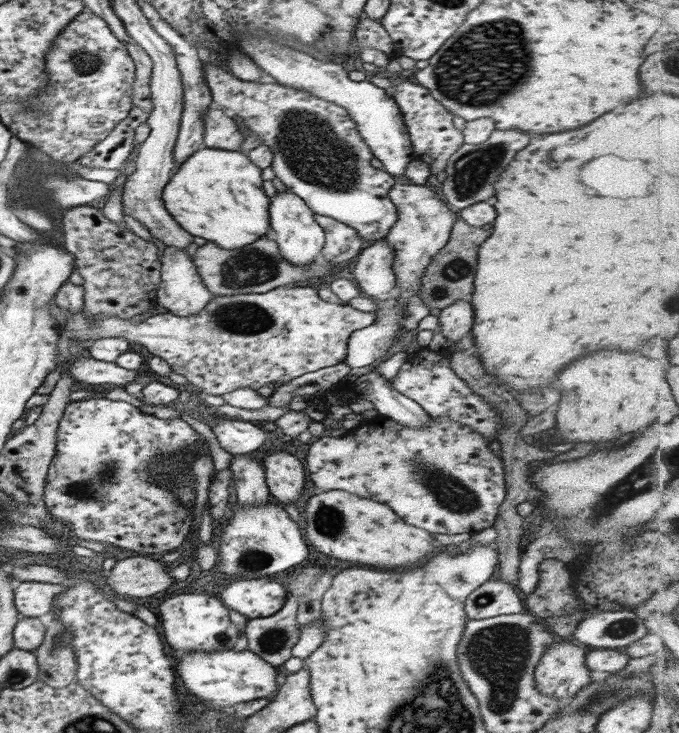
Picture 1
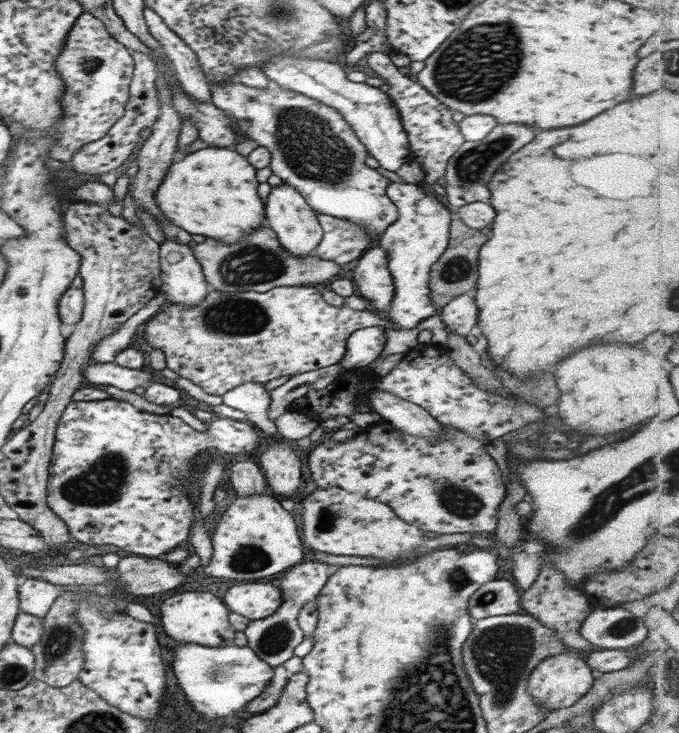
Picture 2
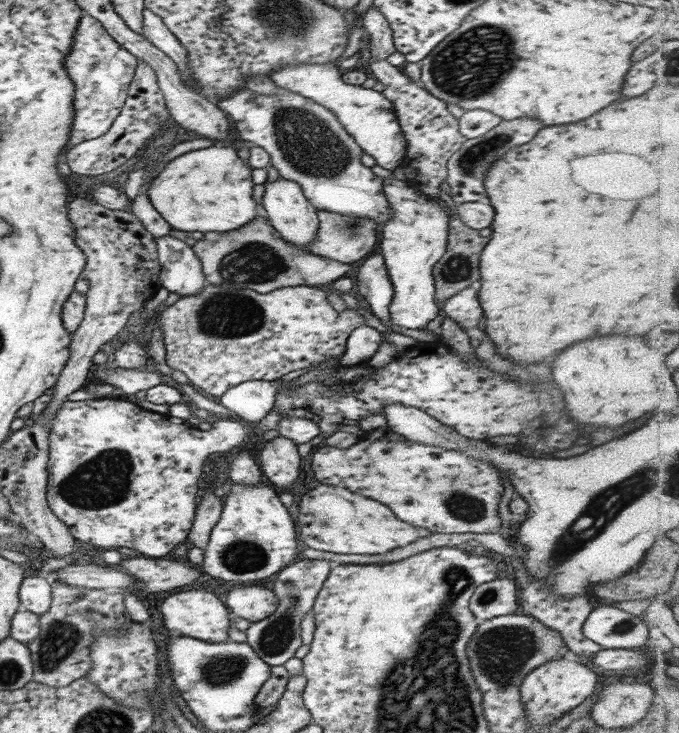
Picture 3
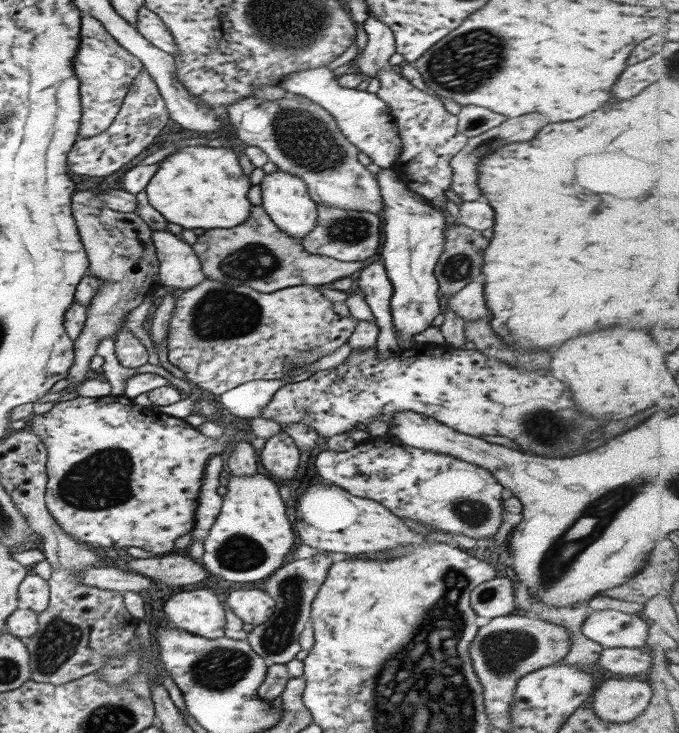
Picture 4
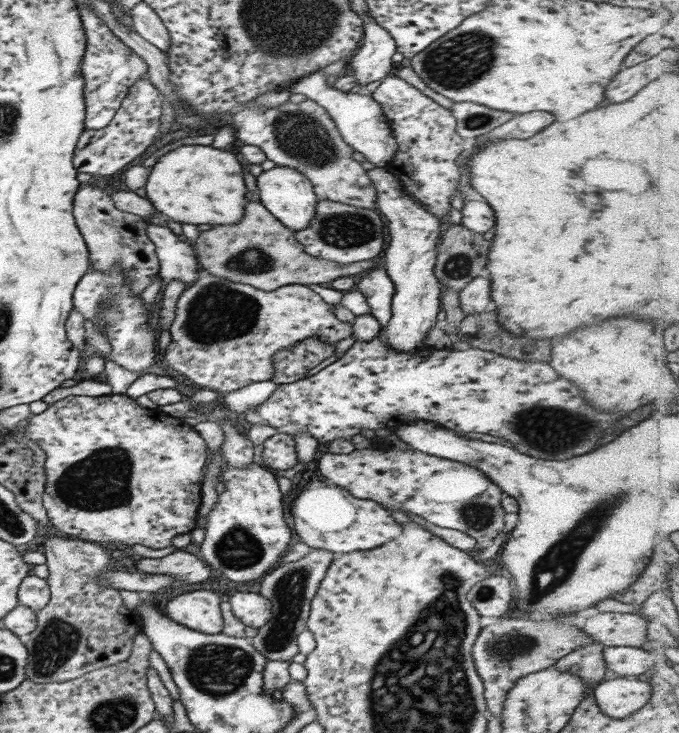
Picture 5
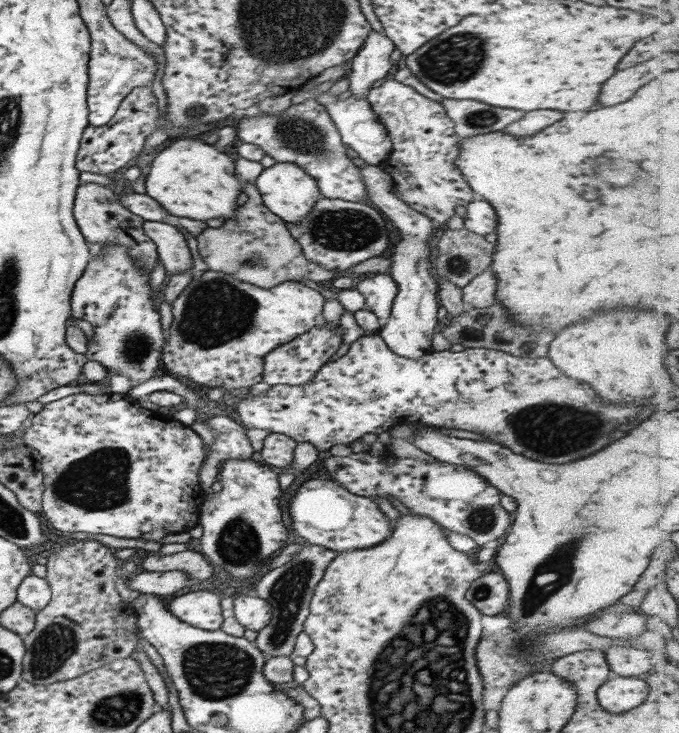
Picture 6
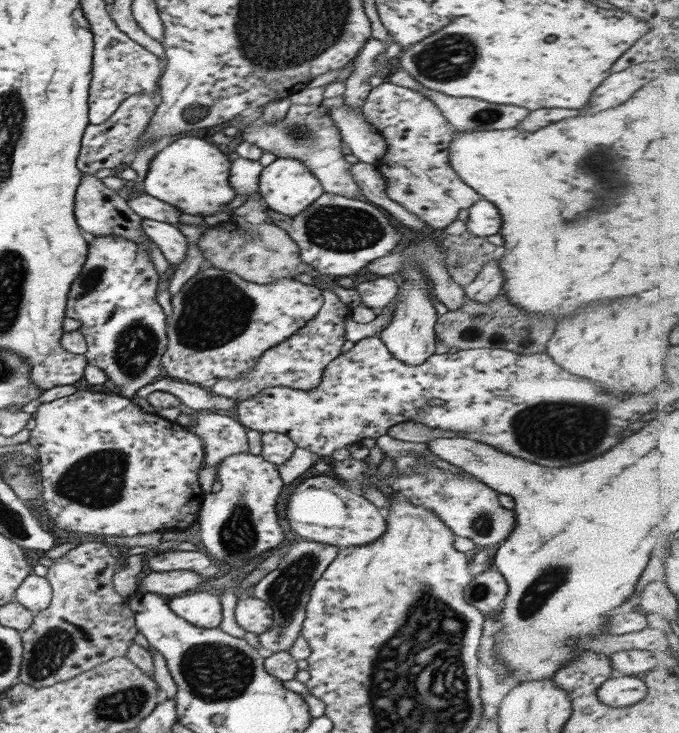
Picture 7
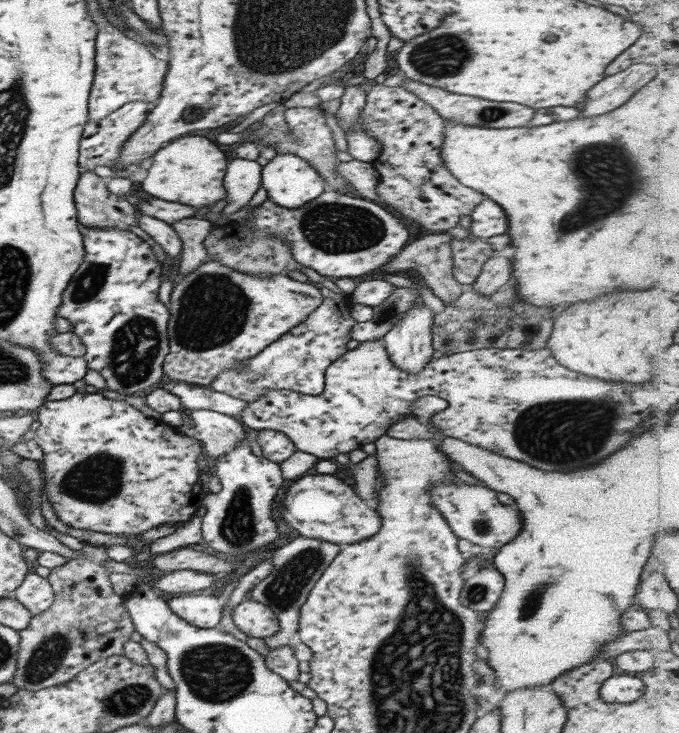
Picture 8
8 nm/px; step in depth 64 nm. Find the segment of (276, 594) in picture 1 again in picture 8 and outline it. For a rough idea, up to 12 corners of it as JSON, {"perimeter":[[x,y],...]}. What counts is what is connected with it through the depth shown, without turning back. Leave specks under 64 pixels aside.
{"perimeter":[[246,599],[233,610],[234,624],[252,638],[280,628],[272,610]]}

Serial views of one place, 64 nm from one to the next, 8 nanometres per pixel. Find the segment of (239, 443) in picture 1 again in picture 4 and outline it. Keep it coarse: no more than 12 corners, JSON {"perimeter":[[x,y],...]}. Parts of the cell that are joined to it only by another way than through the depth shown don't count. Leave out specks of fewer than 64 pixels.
{"perimeter":[[125,395],[29,418],[48,513],[158,556],[190,534],[221,439]]}

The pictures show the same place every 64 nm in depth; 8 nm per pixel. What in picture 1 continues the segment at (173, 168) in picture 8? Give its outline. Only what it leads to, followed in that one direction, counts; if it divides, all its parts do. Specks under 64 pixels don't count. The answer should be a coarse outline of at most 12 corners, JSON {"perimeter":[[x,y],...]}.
{"perimeter":[[205,147],[162,191],[170,216],[218,247],[269,232],[246,153]]}

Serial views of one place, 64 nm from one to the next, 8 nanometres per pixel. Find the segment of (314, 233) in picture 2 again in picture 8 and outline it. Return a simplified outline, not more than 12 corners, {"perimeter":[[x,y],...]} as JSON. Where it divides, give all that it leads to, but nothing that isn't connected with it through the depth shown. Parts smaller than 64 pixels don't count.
{"perimeter":[[278,153],[261,186],[279,207],[297,209],[326,190],[306,159]]}

